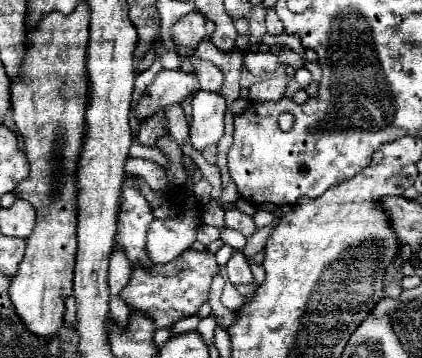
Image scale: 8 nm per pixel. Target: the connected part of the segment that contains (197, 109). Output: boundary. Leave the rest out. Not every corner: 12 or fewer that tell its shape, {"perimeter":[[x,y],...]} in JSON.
{"perimeter":[[200,90],[192,98],[190,144],[204,150],[224,132],[226,100]]}

